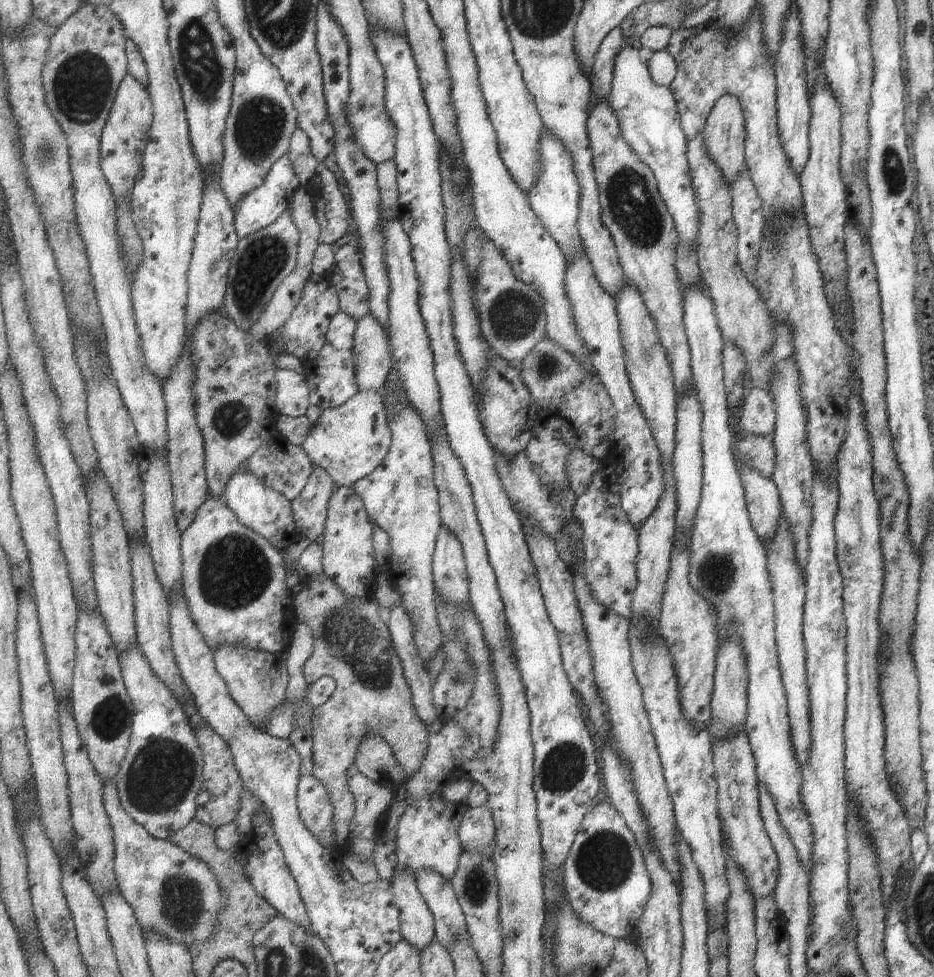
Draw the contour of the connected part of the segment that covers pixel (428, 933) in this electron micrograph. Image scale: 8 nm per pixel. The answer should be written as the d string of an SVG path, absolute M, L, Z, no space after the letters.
M401 874L391 883L401 912L403 938L413 948L423 952L436 938L436 924L433 912L418 887L416 875Z

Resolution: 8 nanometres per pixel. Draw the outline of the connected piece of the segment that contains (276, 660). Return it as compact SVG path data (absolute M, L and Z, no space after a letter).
M220 645L213 652L216 670L228 685L232 698L249 720L260 728L268 721L272 711L286 698L290 682L286 653L269 653L263 649L251 649L243 645Z

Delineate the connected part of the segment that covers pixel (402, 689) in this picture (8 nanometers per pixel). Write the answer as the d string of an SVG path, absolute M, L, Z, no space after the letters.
M324 573L323 575L320 575L316 580L311 580L307 585L303 585L303 590L301 590L301 592L299 592L299 594L297 594L297 596L294 598L294 610L298 623L304 623L305 625L308 625L314 633L314 654L311 656L311 658L309 658L309 661L306 663L304 669L306 680L311 684L315 683L318 679L324 677L332 677L338 685L334 696L325 705L318 707L312 712L312 734L314 741L314 770L312 775L314 775L318 780L321 780L321 782L325 784L325 788L329 790L330 800L333 802L333 810L335 810L335 842L331 842L331 844L327 846L327 850L332 850L333 846L345 846L345 844L348 843L351 820L353 820L353 816L356 814L355 798L353 798L353 794L351 794L351 790L349 790L349 784L347 784L347 782L349 768L352 768L354 765L356 765L356 759L360 754L360 745L362 744L362 741L368 735L376 735L377 737L383 738L395 752L397 761L399 761L400 764L403 765L406 769L409 780L414 776L414 773L419 768L421 768L423 760L428 754L429 732L428 726L424 724L424 721L421 720L420 716L416 712L412 689L408 684L408 678L405 677L404 662L401 661L401 658L396 653L394 643L392 642L392 633L389 631L386 616L382 611L382 607L380 606L380 602L377 600L376 596L375 598L362 597L351 599L344 592L344 590L336 584L335 581L331 580L331 578L329 578L329 576Z

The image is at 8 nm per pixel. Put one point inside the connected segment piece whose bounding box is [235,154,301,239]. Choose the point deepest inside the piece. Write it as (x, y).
(261, 208)

